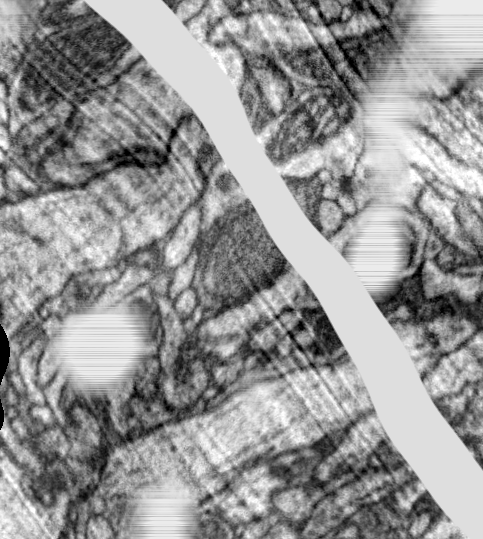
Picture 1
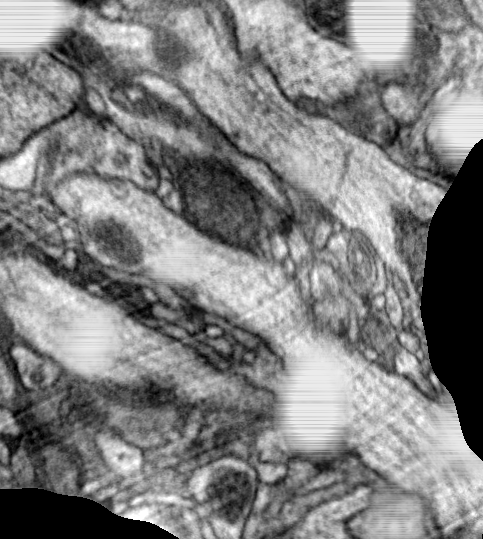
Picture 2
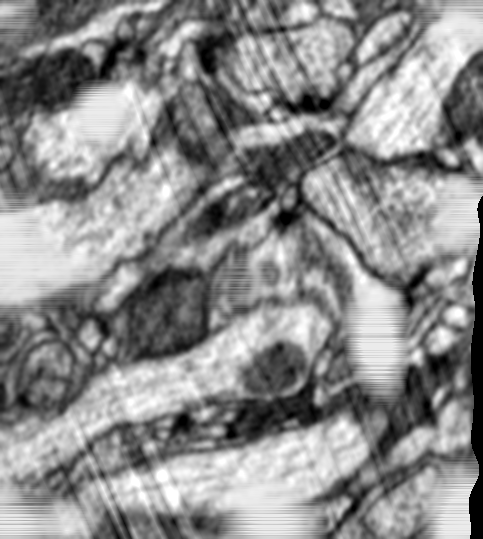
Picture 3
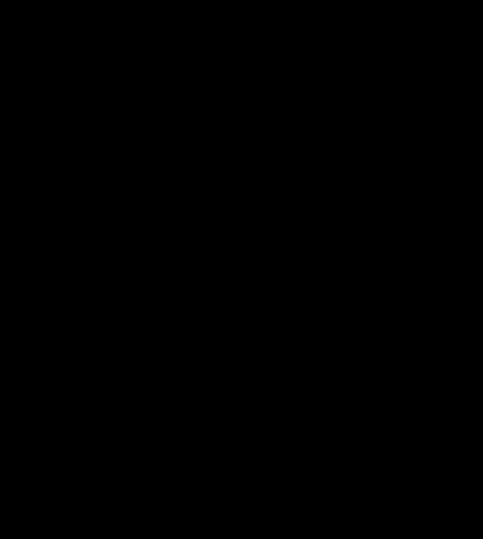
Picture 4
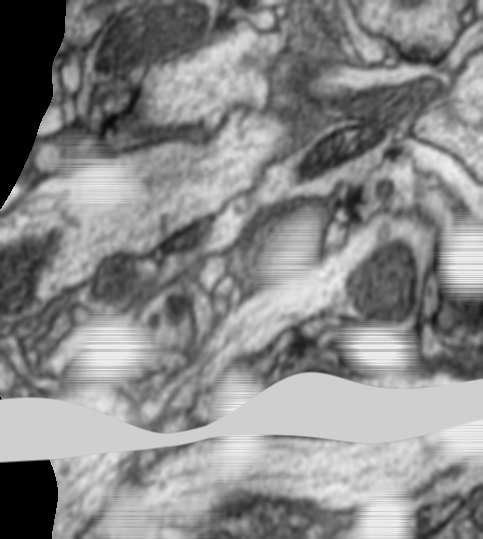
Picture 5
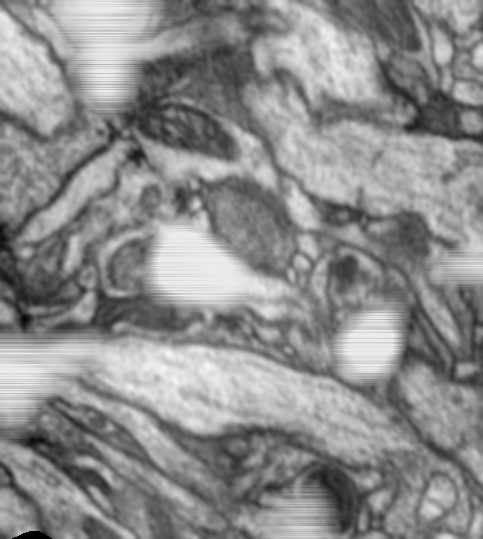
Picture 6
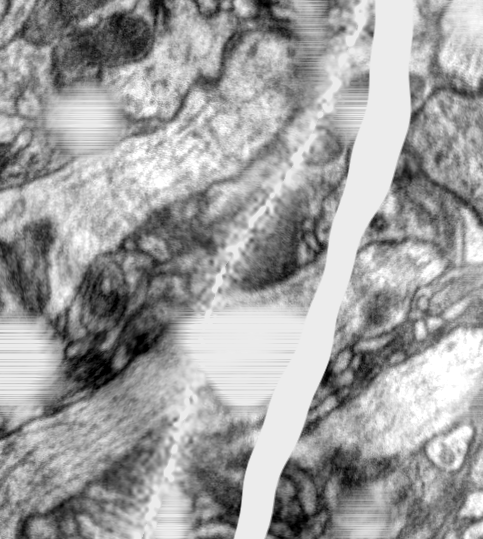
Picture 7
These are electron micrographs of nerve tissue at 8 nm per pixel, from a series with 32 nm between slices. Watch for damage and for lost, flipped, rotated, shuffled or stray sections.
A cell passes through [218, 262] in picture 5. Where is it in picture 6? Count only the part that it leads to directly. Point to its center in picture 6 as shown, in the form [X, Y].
[309, 244]

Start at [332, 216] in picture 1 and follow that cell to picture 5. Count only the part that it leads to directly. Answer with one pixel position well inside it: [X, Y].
[334, 235]

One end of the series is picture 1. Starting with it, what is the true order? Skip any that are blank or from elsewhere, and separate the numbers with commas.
1, 6, 5, 3, 2, 7

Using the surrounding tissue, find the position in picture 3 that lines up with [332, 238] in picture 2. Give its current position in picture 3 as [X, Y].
[42, 318]

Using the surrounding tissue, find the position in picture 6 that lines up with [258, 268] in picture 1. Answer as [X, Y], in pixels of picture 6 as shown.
[235, 245]

